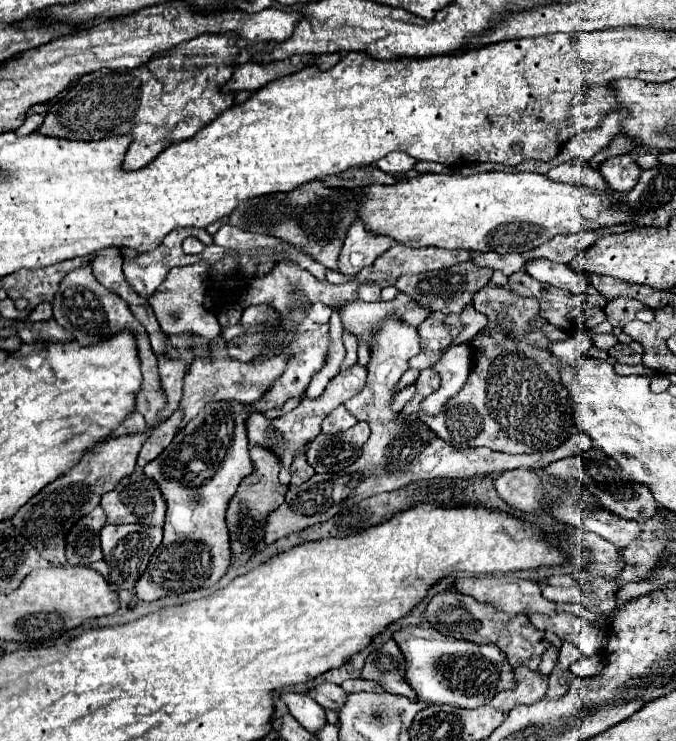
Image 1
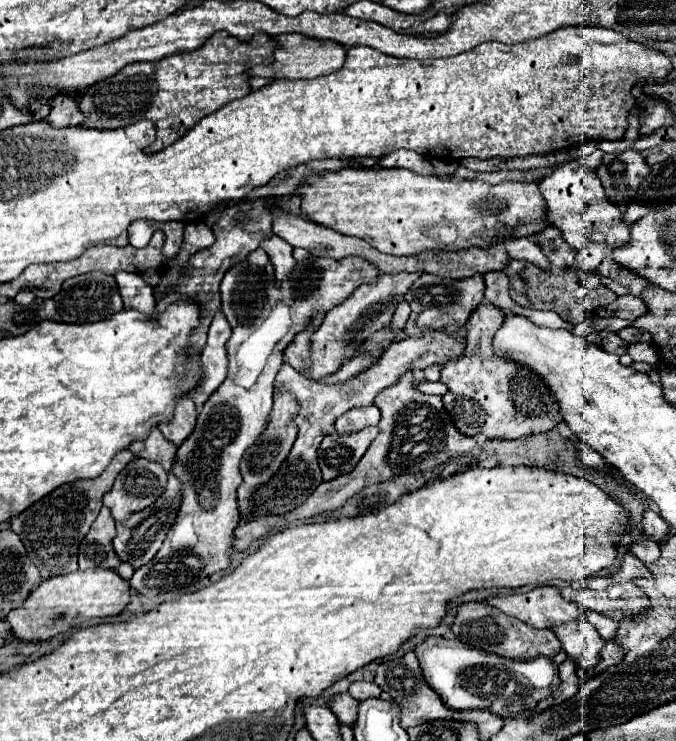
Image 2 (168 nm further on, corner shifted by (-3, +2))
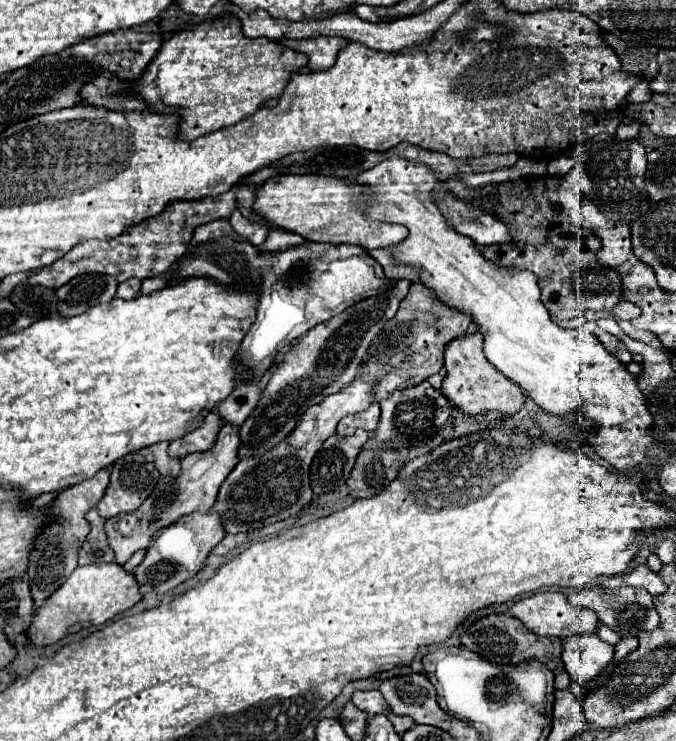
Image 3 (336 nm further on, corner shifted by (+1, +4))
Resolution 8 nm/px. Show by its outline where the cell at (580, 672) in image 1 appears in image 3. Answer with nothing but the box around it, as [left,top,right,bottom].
[614,637,638,661]

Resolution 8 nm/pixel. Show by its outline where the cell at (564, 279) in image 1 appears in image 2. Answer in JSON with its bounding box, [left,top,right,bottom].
[504,239,550,271]

